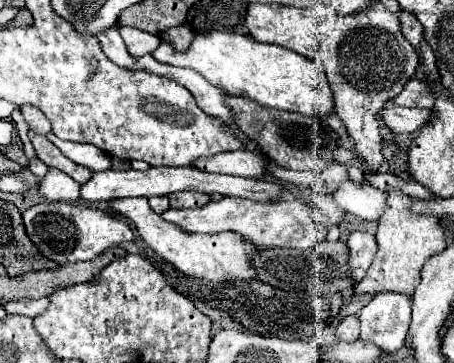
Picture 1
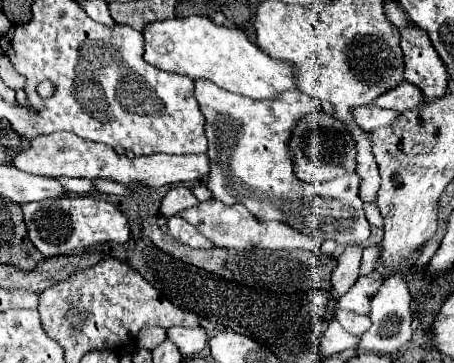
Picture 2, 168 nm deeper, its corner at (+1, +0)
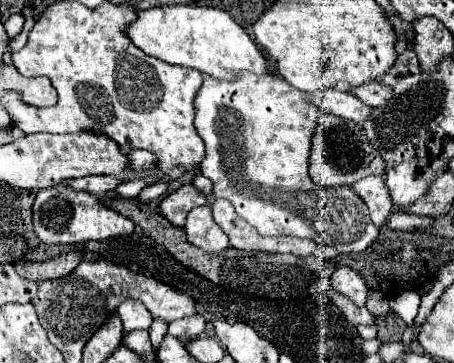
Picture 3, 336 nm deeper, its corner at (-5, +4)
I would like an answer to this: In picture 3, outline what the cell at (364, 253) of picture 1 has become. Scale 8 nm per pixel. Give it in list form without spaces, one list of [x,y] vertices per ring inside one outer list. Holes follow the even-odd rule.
[[[339,267],[331,275],[331,287],[337,289],[341,295],[349,297],[355,305],[365,307],[367,303],[367,285],[361,275],[349,267]]]

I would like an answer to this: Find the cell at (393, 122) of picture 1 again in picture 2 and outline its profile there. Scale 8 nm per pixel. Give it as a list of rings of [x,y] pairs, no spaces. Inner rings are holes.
[[[365,105],[361,109],[353,109],[353,115],[355,115],[355,121],[361,129],[375,131],[379,127],[393,125],[401,113],[393,111],[393,109],[383,109],[377,105]]]

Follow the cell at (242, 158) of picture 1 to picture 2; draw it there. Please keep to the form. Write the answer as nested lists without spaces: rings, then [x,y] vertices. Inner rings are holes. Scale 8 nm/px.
[[[51,133],[51,135],[39,135],[31,141],[29,149],[19,153],[13,163],[13,167],[33,173],[33,175],[45,175],[45,177],[83,177],[83,179],[111,179],[127,185],[129,181],[145,181],[145,185],[157,189],[163,185],[183,183],[183,181],[195,181],[205,179],[211,171],[211,159],[201,155],[149,155],[149,157],[135,157],[127,159],[125,155],[117,155],[107,145],[97,145],[93,141],[85,141],[73,133]]]

